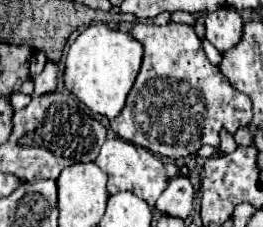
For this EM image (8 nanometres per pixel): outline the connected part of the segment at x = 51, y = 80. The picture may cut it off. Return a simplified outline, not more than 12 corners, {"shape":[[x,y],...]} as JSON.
{"shape":[[47,61],[33,77],[35,95],[57,89],[57,63]]}

